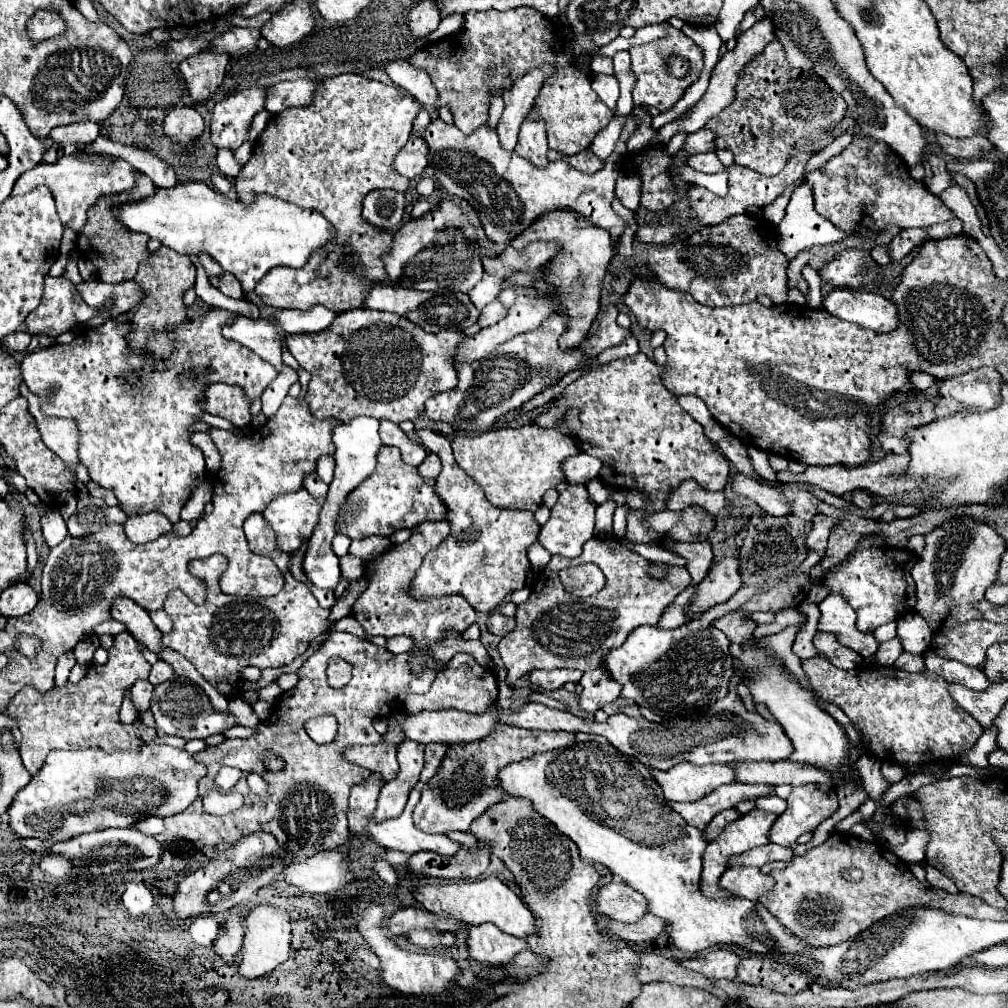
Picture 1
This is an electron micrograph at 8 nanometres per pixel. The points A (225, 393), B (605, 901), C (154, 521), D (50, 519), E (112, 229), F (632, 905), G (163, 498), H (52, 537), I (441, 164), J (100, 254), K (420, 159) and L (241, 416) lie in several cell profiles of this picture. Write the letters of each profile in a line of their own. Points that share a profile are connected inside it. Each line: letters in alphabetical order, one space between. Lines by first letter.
A L
B F
C
D H
E J
G
I
K

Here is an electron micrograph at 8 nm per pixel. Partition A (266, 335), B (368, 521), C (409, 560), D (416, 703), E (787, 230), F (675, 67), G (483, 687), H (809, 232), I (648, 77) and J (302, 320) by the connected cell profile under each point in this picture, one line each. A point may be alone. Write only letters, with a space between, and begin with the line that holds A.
A
B
C
D G
E H
F
I
J

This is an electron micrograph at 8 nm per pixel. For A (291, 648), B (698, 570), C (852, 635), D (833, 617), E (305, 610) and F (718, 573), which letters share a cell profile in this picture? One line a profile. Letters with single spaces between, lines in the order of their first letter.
A E
B
C D
F

